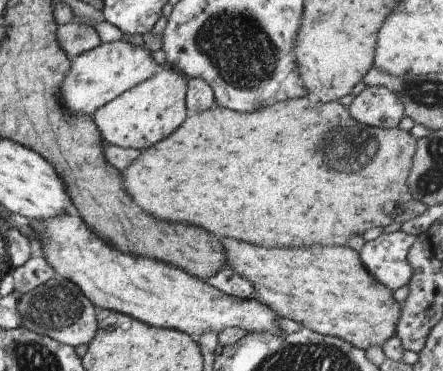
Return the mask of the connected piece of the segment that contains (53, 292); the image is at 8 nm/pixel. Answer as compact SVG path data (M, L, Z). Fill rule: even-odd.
M54 273L48 282L22 295L19 300L19 312L22 314L22 327L36 334L50 336L60 344L80 346L88 344L97 333L97 313L95 307L84 293L71 280Z

